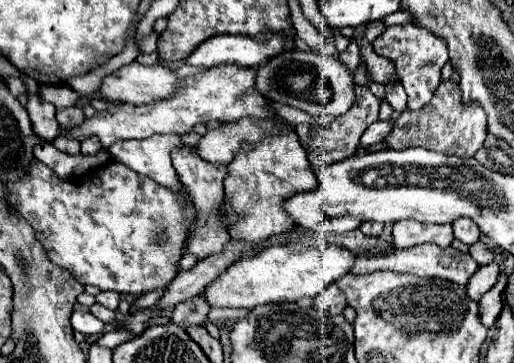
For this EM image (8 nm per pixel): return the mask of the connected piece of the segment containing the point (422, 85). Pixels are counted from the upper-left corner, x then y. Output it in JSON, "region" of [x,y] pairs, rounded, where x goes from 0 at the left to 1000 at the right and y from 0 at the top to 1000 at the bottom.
{"region":[[[805,66],[759,72],[759,77],[751,77],[751,88],[743,99],[735,99],[728,110],[728,138],[732,138],[732,149],[751,154],[755,165],[767,171],[774,220],[794,259],[798,303],[813,303],[837,281],[844,248],[856,231],[856,193],[872,171],[872,132],[860,105],[852,105],[837,83],[805,72]]]}

